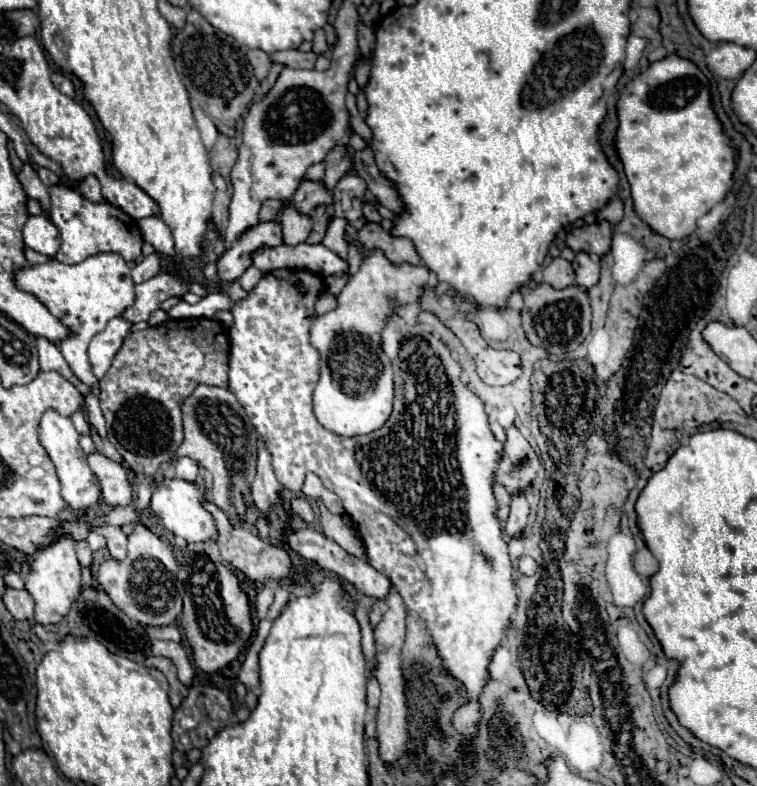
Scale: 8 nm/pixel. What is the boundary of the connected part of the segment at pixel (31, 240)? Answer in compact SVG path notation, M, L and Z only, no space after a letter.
M29 216L23 228L23 242L27 248L53 258L59 250L59 232L47 216Z

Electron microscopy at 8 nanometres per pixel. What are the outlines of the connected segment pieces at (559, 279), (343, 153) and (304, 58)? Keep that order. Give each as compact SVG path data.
M553 258L551 264L543 268L543 282L553 288L567 288L575 284L575 274L571 264L563 258Z
M345 146L343 148L335 148L335 150L331 150L327 154L327 158L325 158L325 176L321 180L323 180L323 184L329 182L329 192L335 188L335 184L339 182L339 178L349 168L351 168L351 158L349 158Z
M287 50L287 52L273 52L271 62L287 66L287 68L313 68L317 54L313 52L299 52L299 50Z

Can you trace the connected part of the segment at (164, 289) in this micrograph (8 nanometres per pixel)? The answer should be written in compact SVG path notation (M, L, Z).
M157 274L151 280L135 286L135 302L121 314L121 318L127 322L149 320L149 314L157 310L163 300L171 296L183 296L185 292L187 284L181 282L181 278L177 278L175 274Z

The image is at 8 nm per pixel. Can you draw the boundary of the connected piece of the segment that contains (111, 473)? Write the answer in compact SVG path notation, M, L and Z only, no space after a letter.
M95 450L89 454L89 466L99 478L103 498L109 506L127 506L131 502L133 488L127 480L127 470L119 462L113 462Z

